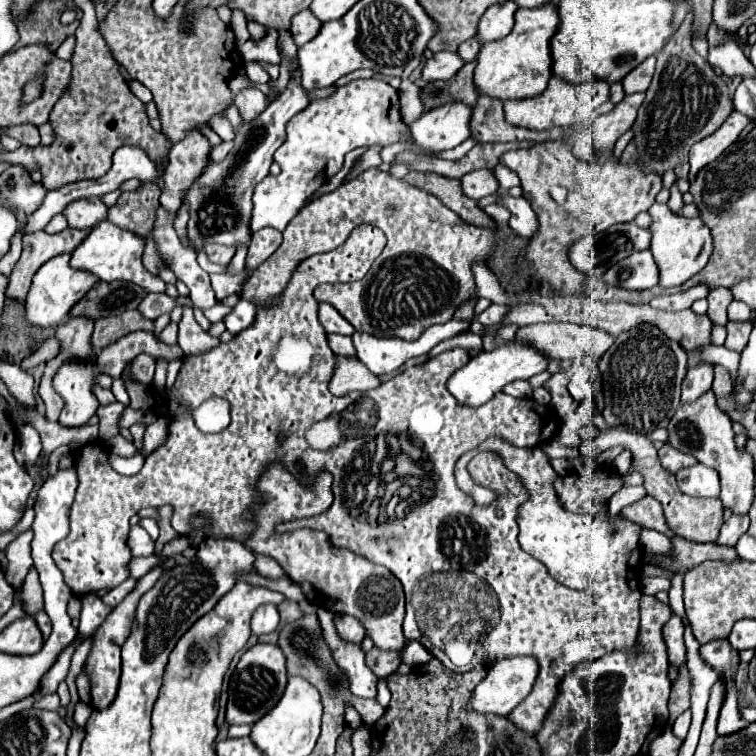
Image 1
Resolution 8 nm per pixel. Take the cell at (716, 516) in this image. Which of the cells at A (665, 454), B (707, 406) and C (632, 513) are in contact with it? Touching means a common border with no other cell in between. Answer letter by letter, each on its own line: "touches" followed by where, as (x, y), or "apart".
A: touches (663, 465)
B: touches (720, 502)
C: touches (663, 512)

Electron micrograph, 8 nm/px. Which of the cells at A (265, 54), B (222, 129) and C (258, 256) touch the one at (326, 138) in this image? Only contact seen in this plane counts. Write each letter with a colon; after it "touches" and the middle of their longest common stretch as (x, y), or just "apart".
A: apart
B: apart
C: touches (268, 227)

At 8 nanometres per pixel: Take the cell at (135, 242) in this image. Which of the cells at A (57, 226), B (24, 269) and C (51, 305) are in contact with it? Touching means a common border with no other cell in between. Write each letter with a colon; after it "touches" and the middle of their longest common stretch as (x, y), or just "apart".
A: apart
B: touches (81, 241)
C: touches (82, 269)

